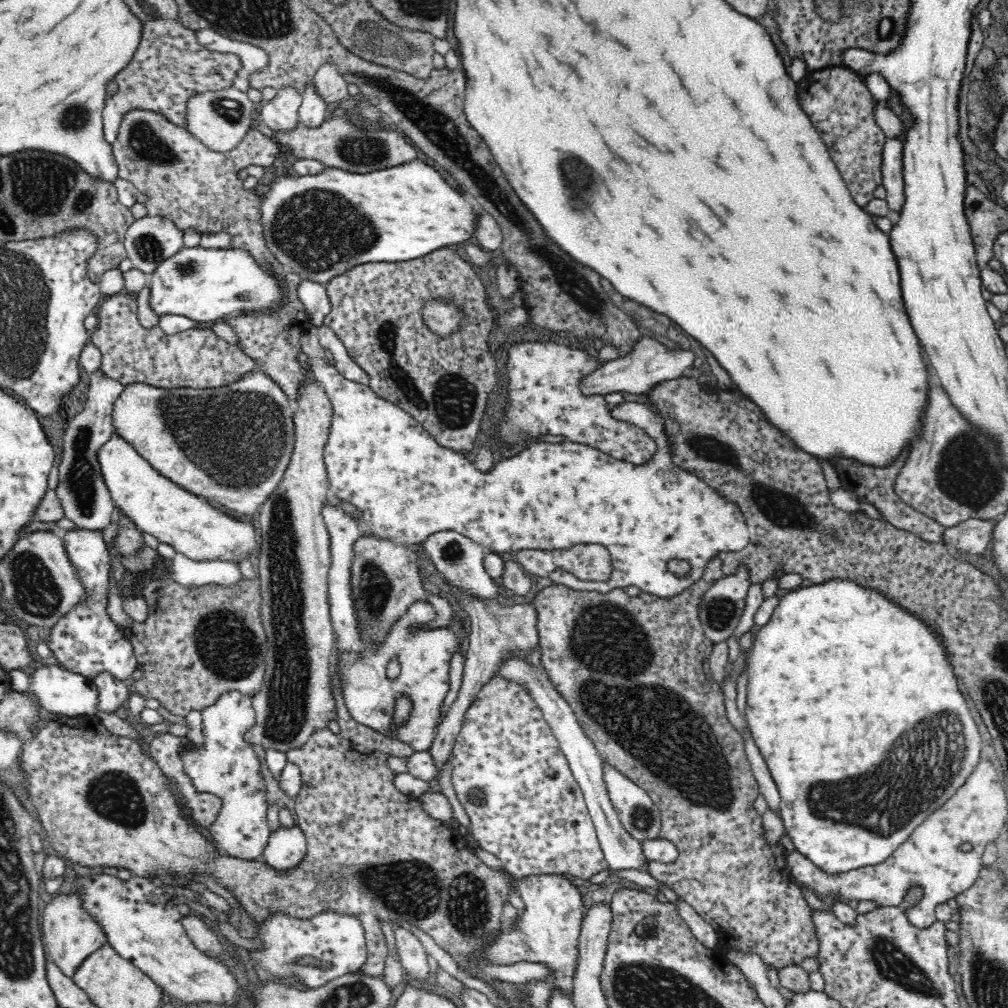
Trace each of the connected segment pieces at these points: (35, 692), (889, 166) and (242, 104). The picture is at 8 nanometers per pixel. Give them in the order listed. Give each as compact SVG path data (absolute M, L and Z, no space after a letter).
M58 665L37 667L31 673L14 669L7 671L7 675L10 677L9 683L12 691L31 696L48 713L80 717L94 715L98 710L97 690L94 681L68 672Z
M885 135L881 152L881 184L886 189L885 201L892 217L899 214L904 200L902 174L902 141Z
M234 86L218 90L218 92L204 92L204 94L192 96L188 100L186 109L188 109L186 128L214 152L234 150L244 140L248 131L253 128L254 103L248 99L246 92L240 92Z

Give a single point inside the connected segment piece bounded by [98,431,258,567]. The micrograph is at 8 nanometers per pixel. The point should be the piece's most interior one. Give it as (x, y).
(192, 526)

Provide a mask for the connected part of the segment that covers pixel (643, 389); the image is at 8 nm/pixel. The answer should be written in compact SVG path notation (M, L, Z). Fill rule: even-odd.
M653 333L641 334L626 356L608 361L605 366L602 366L602 369L598 369L588 378L584 378L582 380L582 393L584 395L592 393L607 395L622 391L646 395L648 392L652 392L660 382L680 377L682 371L692 367L694 362L695 356L691 351L669 352L654 337Z

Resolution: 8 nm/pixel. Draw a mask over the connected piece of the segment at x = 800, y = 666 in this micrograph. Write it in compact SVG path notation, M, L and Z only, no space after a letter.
M849 580L805 583L796 589L780 593L779 603L770 620L764 626L754 629L753 645L747 658L747 705L744 718L750 737L778 787L785 831L792 838L796 850L824 871L841 873L884 862L913 835L917 826L966 784L968 776L980 762L982 736L978 734L978 728L970 718L966 702L956 686L956 678L954 674L950 674L950 666L946 664L937 636L934 636L917 618L904 612L881 594L856 586Z

